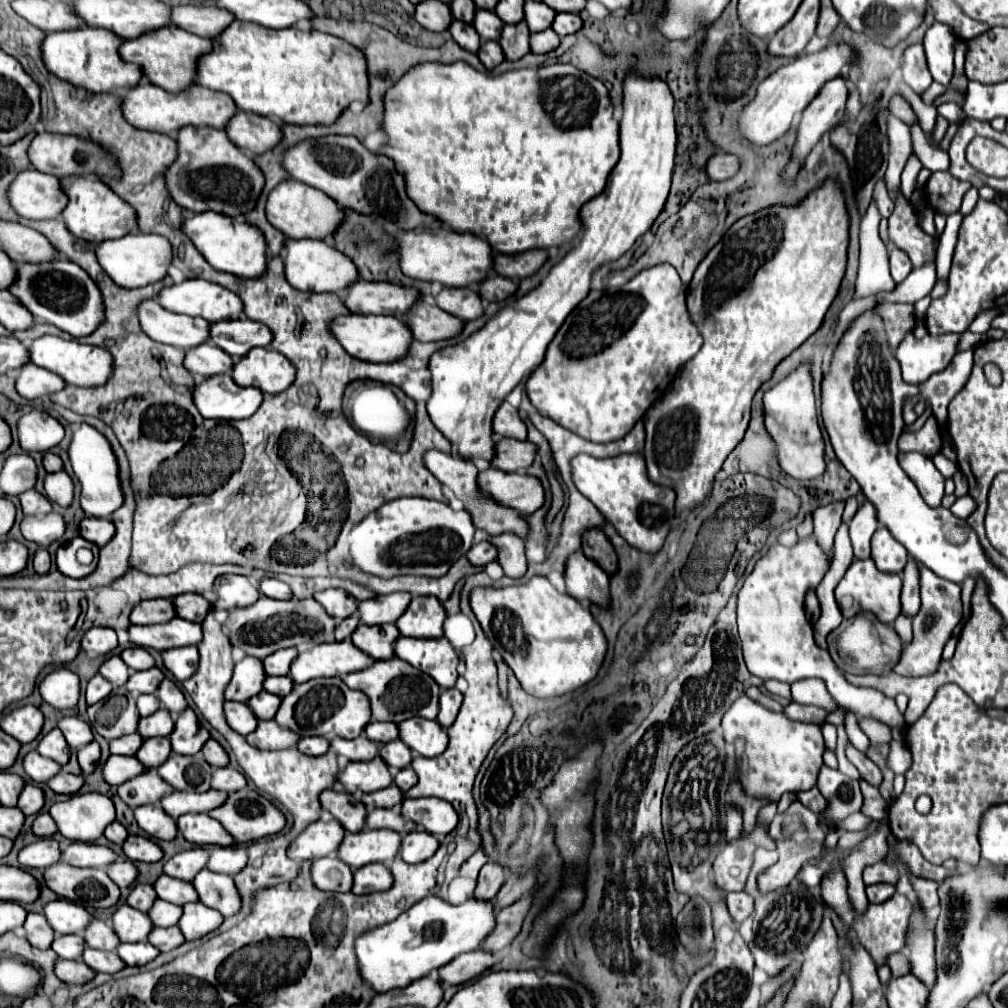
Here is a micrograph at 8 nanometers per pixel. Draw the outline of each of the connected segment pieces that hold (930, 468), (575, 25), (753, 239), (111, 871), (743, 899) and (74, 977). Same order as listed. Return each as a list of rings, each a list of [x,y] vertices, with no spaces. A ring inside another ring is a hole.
[[[900,453],[900,467],[904,467],[912,481],[920,485],[924,501],[930,507],[938,507],[944,497],[944,475],[936,471],[932,459],[922,453]]]
[[[558,13],[556,19],[554,19],[554,23],[552,23],[552,29],[554,29],[560,37],[572,35],[572,33],[576,33],[576,31],[582,29],[582,19],[580,19],[580,15],[576,15],[576,13]]]
[[[826,179],[822,187],[812,189],[796,205],[772,205],[738,219],[698,265],[688,287],[688,311],[702,331],[704,345],[682,367],[672,389],[644,415],[644,459],[648,475],[656,483],[674,487],[678,495],[676,513],[682,513],[686,507],[694,509],[710,495],[714,475],[720,471],[728,453],[744,437],[754,393],[772,377],[776,365],[820,327],[846,271],[850,241],[848,229],[850,223],[848,209],[844,207],[842,185],[836,179]]]
[[[116,861],[108,867],[108,877],[120,887],[120,889],[128,889],[136,877],[138,877],[138,869],[134,867],[132,861]]]
[[[744,891],[740,893],[728,893],[726,897],[726,905],[728,905],[728,911],[732,915],[732,919],[740,925],[742,921],[750,919],[752,913],[754,913],[754,899],[750,895],[746,895]]]
[[[58,959],[56,961],[56,975],[64,981],[64,983],[88,983],[94,979],[96,971],[92,971],[84,961],[64,961]]]

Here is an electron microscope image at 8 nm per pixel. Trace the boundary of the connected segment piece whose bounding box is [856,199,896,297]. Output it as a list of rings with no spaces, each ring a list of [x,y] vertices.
[[[872,199],[860,225],[860,269],[856,279],[856,295],[868,297],[880,291],[892,291],[896,283],[888,271],[888,251],[878,235],[880,211]]]

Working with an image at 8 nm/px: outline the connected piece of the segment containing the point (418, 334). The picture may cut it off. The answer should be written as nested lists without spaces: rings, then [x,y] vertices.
[[[416,303],[406,317],[416,341],[446,341],[462,333],[464,323],[440,307]]]

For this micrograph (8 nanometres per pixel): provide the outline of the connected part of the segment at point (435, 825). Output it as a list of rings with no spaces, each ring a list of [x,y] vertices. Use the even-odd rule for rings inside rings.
[[[438,797],[404,799],[402,813],[432,835],[448,835],[458,825],[458,813]]]

